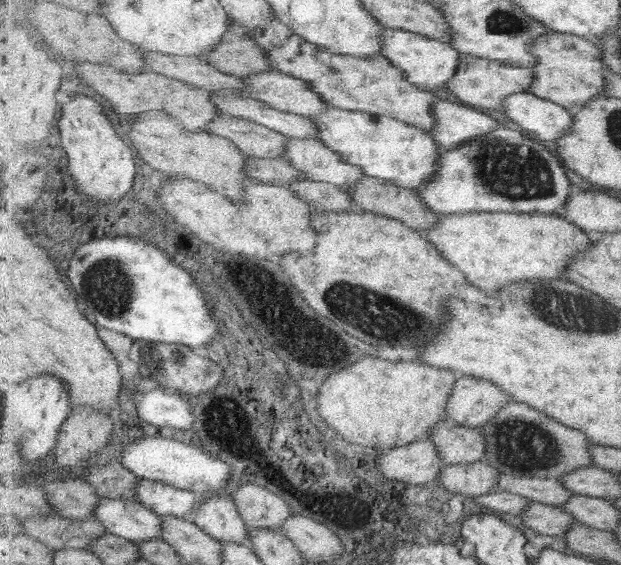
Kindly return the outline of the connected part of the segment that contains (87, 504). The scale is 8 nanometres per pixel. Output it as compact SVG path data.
M60 479L55 480L55 495L47 495L49 503L53 505L54 510L67 515L67 517L95 517L96 507L103 497L97 496L95 486L87 481L80 479Z

